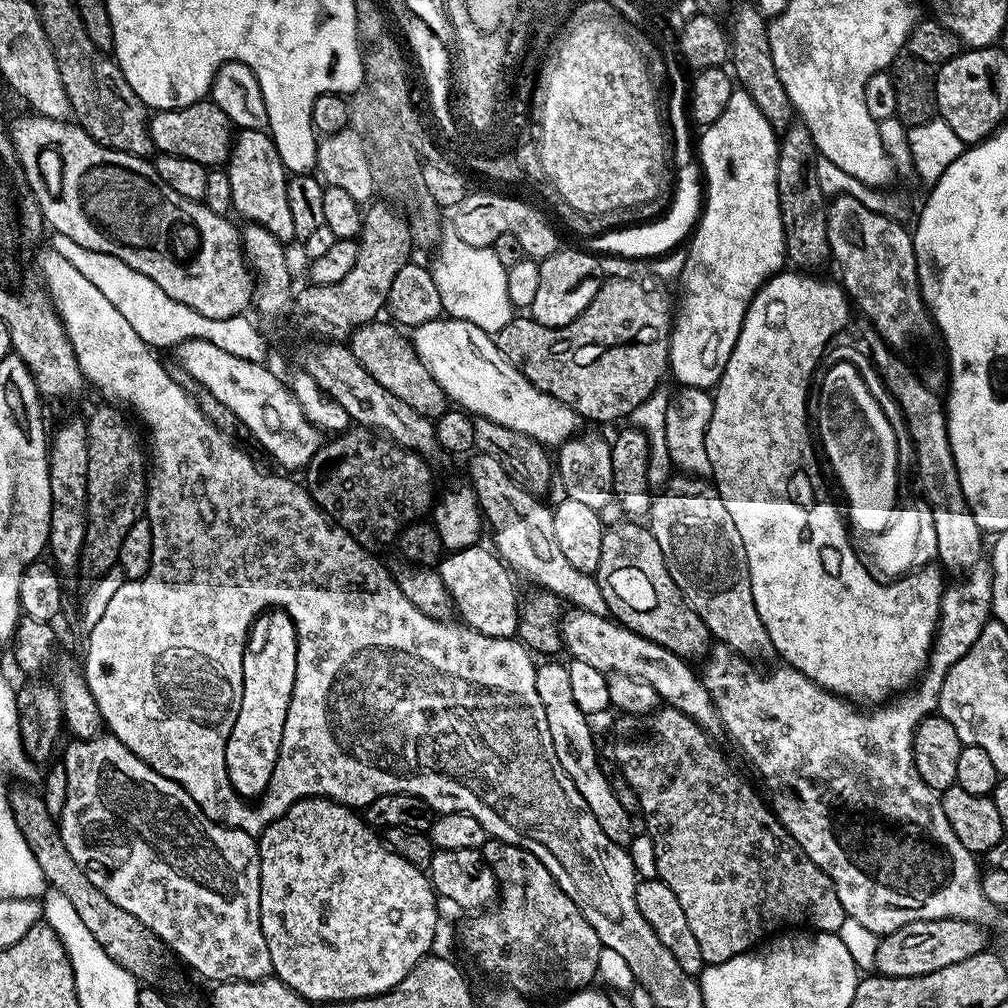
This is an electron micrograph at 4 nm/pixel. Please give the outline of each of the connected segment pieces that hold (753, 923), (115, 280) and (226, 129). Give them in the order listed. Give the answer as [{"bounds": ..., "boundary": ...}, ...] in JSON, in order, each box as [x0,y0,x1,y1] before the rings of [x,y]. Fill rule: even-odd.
[{"bounds":[616,706,846,965],"boundary":[[[667,706],[661,707],[655,715],[634,716],[623,722],[625,724],[620,728],[620,736],[624,740],[620,740],[616,744],[616,760],[620,763],[619,775],[623,776],[628,785],[638,794],[640,812],[648,823],[648,836],[654,842],[656,876],[665,888],[674,890],[674,898],[678,898],[678,902],[686,914],[686,923],[690,926],[690,931],[694,933],[694,938],[698,942],[698,950],[702,950],[705,965],[721,964],[730,958],[741,956],[742,953],[755,949],[765,939],[763,936],[767,932],[775,933],[777,930],[784,930],[789,926],[803,926],[805,929],[818,932],[839,933],[841,931],[840,927],[843,926],[844,920],[846,921],[846,913],[842,902],[838,902],[836,885],[805,854],[802,846],[798,846],[796,839],[782,826],[782,822],[766,803],[766,800],[766,805],[764,805],[763,798],[728,765],[727,758],[708,741],[709,733],[705,729],[694,723],[686,714],[679,712],[677,708]]]},{"bounds":[50,232,210,349],"boundary":[[[52,232],[50,238],[51,248],[62,254],[62,258],[66,258],[66,262],[70,262],[70,266],[74,266],[78,274],[90,278],[90,282],[94,282],[94,286],[98,286],[98,290],[102,290],[102,294],[106,294],[106,298],[110,298],[114,306],[118,306],[122,318],[126,318],[126,322],[134,326],[134,334],[138,334],[138,338],[142,338],[142,342],[153,349],[171,349],[183,340],[209,339],[210,332],[204,327],[209,327],[210,321],[190,306],[170,298],[170,294],[150,278],[146,278],[146,274],[138,274],[138,270],[126,266],[126,262],[110,254],[86,250],[86,246],[78,246],[78,242],[74,242],[74,238],[66,238],[66,234]]]},{"bounds":[148,99,234,166],"boundary":[[[211,99],[199,100],[185,108],[165,108],[151,117],[148,129],[157,153],[181,156],[205,166],[220,166],[229,159],[234,143],[234,126]]]}]

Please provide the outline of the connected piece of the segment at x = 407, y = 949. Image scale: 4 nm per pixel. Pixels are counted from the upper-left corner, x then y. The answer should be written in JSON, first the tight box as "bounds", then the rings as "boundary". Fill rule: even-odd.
{"bounds":[258,796,438,1002],"boundary":[[[309,796],[284,811],[274,823],[269,824],[258,837],[260,846],[260,925],[270,950],[270,962],[275,979],[286,987],[292,988],[299,996],[309,1002],[315,1000],[362,1000],[365,996],[380,996],[389,992],[410,970],[433,951],[432,939],[436,936],[436,903],[438,897],[431,879],[421,869],[410,866],[406,858],[398,858],[388,849],[388,845],[374,831],[371,824],[365,822],[363,815],[357,814],[347,804],[329,800],[326,796]]]}

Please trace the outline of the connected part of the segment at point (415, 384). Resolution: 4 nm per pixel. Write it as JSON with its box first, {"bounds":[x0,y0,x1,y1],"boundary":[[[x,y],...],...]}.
{"bounds":[350,318,450,418],"boundary":[[[377,318],[370,324],[363,324],[352,333],[350,347],[354,358],[362,362],[366,374],[371,374],[376,381],[382,382],[382,386],[386,386],[390,394],[402,398],[406,406],[414,406],[418,414],[435,418],[447,412],[450,407],[448,395],[444,393],[442,386],[438,386],[430,370],[426,370],[426,366],[418,358],[418,354],[412,348],[411,339],[405,333],[403,336],[400,333],[403,331],[395,323],[383,324],[382,321],[383,319]]]}

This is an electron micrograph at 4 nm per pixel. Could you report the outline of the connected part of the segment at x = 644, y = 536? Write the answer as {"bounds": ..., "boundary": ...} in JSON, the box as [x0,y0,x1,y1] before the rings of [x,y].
{"bounds":[596,522,710,662],"boundary":[[[619,522],[605,527],[602,538],[602,550],[598,553],[600,565],[596,568],[596,584],[600,587],[600,596],[609,608],[611,615],[619,623],[631,630],[639,632],[658,646],[670,650],[675,656],[692,662],[695,656],[707,657],[710,651],[710,633],[702,618],[690,607],[687,600],[678,590],[674,578],[670,578],[670,570],[662,558],[662,550],[654,538],[651,527],[640,525],[640,522]]]}

